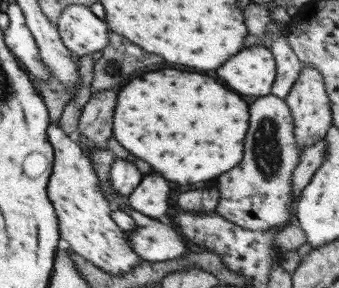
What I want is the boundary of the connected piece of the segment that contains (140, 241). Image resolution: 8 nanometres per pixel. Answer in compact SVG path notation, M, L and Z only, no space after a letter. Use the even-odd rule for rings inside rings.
M125 206L122 211L130 215L136 223L133 232L126 233L133 251L142 260L153 263L178 259L188 252L185 239L173 224L148 218L131 206Z

